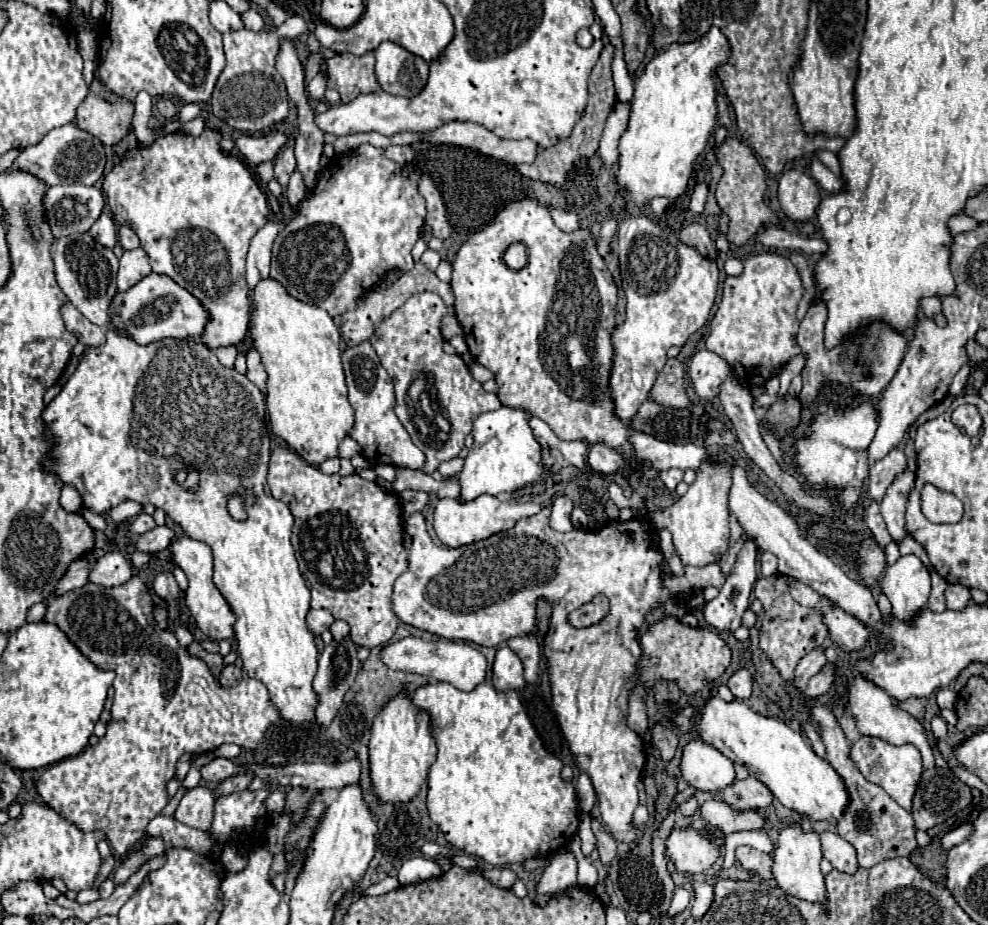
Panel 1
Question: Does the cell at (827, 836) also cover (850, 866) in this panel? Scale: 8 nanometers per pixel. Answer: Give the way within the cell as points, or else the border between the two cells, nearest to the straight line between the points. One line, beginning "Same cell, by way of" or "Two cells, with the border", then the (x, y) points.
Same cell, by way of (852, 859)

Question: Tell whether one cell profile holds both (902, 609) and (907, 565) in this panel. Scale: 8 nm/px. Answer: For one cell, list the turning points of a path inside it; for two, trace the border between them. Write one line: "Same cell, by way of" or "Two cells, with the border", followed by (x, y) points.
Same cell, by way of (899, 597)

